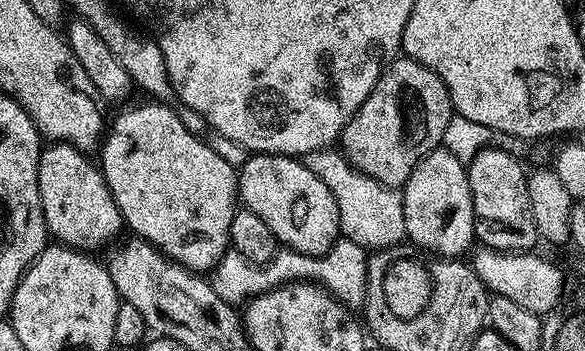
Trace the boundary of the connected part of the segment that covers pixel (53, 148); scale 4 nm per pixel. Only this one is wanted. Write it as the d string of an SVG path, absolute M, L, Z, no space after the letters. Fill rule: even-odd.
M48 143L41 148L38 195L44 212L44 225L61 245L81 251L103 250L117 240L115 237L120 229L125 228L125 223L110 189L106 187L104 174L84 157L87 157L85 150L75 149L73 145Z

